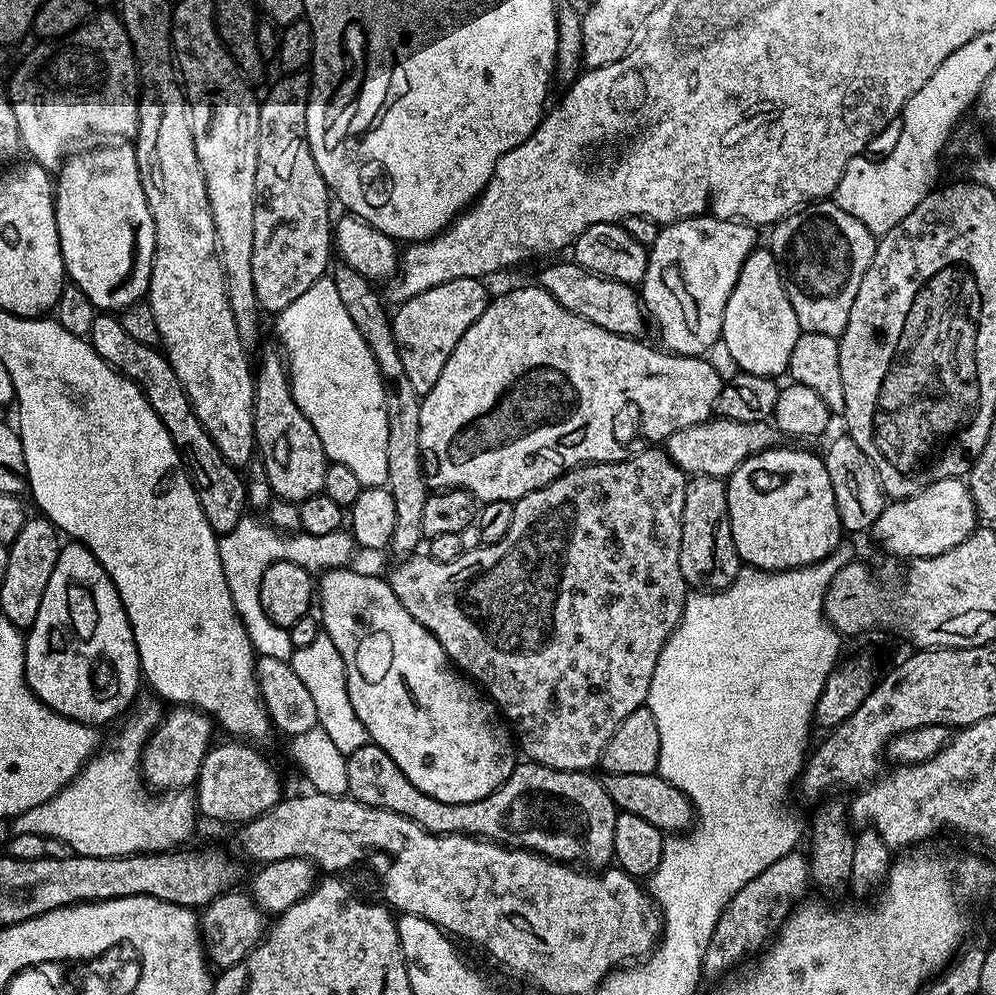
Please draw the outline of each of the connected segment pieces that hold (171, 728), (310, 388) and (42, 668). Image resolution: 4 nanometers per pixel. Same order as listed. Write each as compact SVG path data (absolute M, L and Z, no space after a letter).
M176 706L168 711L153 727L144 744L144 753L140 755L140 774L145 785L160 794L191 789L200 776L200 767L209 748L214 744L214 721L207 712L187 706Z
M331 275L321 276L318 282L314 282L314 286L310 286L310 290L306 290L306 294L294 298L286 310L278 313L275 320L276 336L280 339L279 347L286 357L294 402L298 402L298 410L310 418L310 426L314 426L318 438L322 438L322 446L329 461L354 470L358 482L362 482L366 488L385 487L388 471L384 380L374 362L370 346L366 346L362 334L358 334L358 326L354 326L350 314L346 314L346 306L342 306L342 298L338 298L338 286L334 286Z
M65 543L58 554L54 574L50 574L46 594L42 594L38 618L27 629L24 642L24 677L28 689L46 707L89 726L108 724L133 707L140 684L142 688L142 673L132 627L123 610L122 598L118 598L118 590L98 558L84 544Z

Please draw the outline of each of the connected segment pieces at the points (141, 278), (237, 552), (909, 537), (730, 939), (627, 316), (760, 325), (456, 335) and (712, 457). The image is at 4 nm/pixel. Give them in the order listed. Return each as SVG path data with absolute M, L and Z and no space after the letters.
M128 142L109 144L109 148L69 155L58 169L60 177L55 177L54 195L67 279L79 286L97 310L116 314L145 299L156 253L156 235L135 147Z
M245 516L239 520L236 527L223 533L218 538L218 542L223 574L226 575L231 598L234 599L234 608L242 618L243 625L246 626L246 634L250 638L253 651L259 657L290 662L295 648L289 631L270 622L266 612L262 610L262 577L269 566L276 561L294 561L296 565L311 572L345 567L351 561L349 559L353 550L356 550L356 543L351 533L340 529L324 535L306 535L301 532L283 534L263 519L260 521Z
M951 476L936 480L912 496L885 503L878 522L870 530L876 540L894 556L933 556L942 554L966 539L978 527L974 498L963 479Z
M794 851L778 858L774 866L766 866L758 878L746 882L746 886L734 894L726 910L722 910L718 926L714 926L710 946L706 946L705 973L730 971L743 956L756 951L759 953L779 933L780 925L788 919L788 913L805 899L804 887L810 884L809 861L805 857L803 860L800 855L799 851Z
M575 262L546 265L540 272L538 284L546 290L546 294L550 294L562 306L566 306L566 310L586 318L586 322L594 322L594 326L602 326L602 330L633 338L645 335L643 332L646 311L637 289L631 284L599 276Z
M767 247L753 248L742 266L742 274L738 274L730 302L726 302L722 326L722 338L734 362L738 362L741 372L779 377L779 372L787 373L790 350L794 350L794 342L798 342L801 331L774 254Z
M454 278L450 282L442 282L442 286L434 286L414 298L403 301L400 308L392 316L392 329L398 346L398 354L402 354L402 367L410 378L414 390L418 390L421 398L430 390L434 390L434 382L438 382L438 374L442 374L442 366L446 366L446 358L458 346L462 334L474 326L478 317L487 310L490 295L484 289L483 279Z
M709 418L698 422L694 426L686 426L674 434L670 434L666 441L666 451L670 459L689 477L718 476L727 478L732 471L746 458L771 448L781 447L786 437L775 423L762 422L734 422L723 418Z

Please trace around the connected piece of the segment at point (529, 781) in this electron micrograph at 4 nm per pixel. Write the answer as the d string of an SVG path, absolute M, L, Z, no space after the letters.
M370 742L362 746L362 750L354 750L347 761L348 791L353 800L361 800L371 808L402 814L416 824L421 824L428 832L479 836L481 840L493 840L495 844L510 848L527 848L529 852L536 852L550 860L573 866L587 866L592 870L603 870L613 863L614 822L618 809L610 794L606 794L603 783L599 779L595 780L588 772L559 772L550 766L520 762L510 778L506 778L506 782L502 782L502 786L498 786L498 790L494 790L486 798L469 804L451 804L438 802L430 798L430 794L422 794L422 790L410 783L402 770L398 770L394 758L390 758L390 754L386 754L386 750L382 750L377 744Z

